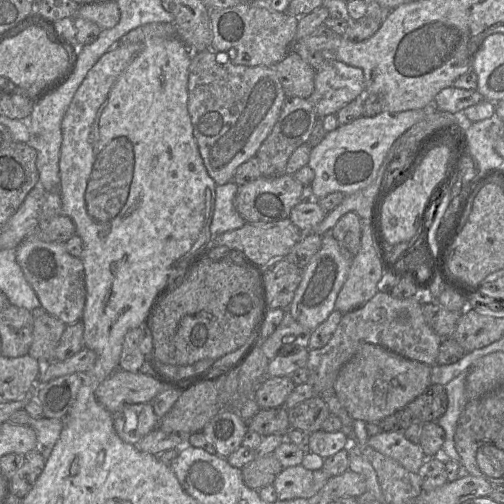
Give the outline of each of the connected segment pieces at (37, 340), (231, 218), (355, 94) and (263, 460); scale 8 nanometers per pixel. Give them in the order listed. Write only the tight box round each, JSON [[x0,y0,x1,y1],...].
[[28,306,66,364],[210,181,246,237],[308,59,365,118],[241,453,283,490]]

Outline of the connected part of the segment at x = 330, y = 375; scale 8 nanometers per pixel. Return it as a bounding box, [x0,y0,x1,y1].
[306,291,442,438]

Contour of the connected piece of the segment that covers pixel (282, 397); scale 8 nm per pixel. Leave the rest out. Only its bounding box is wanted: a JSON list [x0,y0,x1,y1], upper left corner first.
[254,376,295,409]

